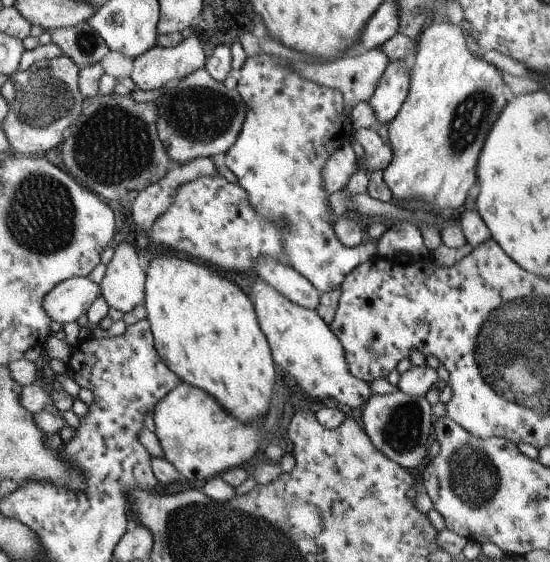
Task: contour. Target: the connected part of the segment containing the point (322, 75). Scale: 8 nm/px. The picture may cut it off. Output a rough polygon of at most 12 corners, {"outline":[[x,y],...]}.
{"outline":[[382,48],[325,64],[290,62],[304,78],[341,91],[349,119],[373,97],[390,59]]}

